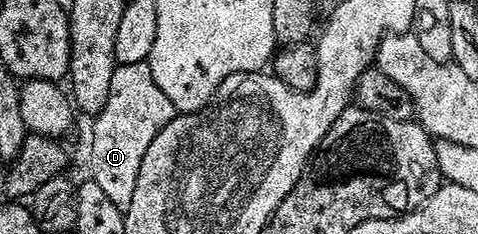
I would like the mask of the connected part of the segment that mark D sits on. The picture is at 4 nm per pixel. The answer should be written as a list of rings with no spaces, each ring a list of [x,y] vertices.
[[[149,61],[140,64],[115,65],[112,72],[112,85],[108,91],[108,104],[93,119],[94,127],[90,130],[90,174],[96,184],[100,184],[105,195],[123,212],[132,204],[132,192],[136,189],[136,176],[140,176],[140,164],[144,161],[144,152],[148,152],[148,144],[156,140],[160,128],[168,124],[176,116],[172,100],[160,92],[156,80],[152,80],[152,68]]]

